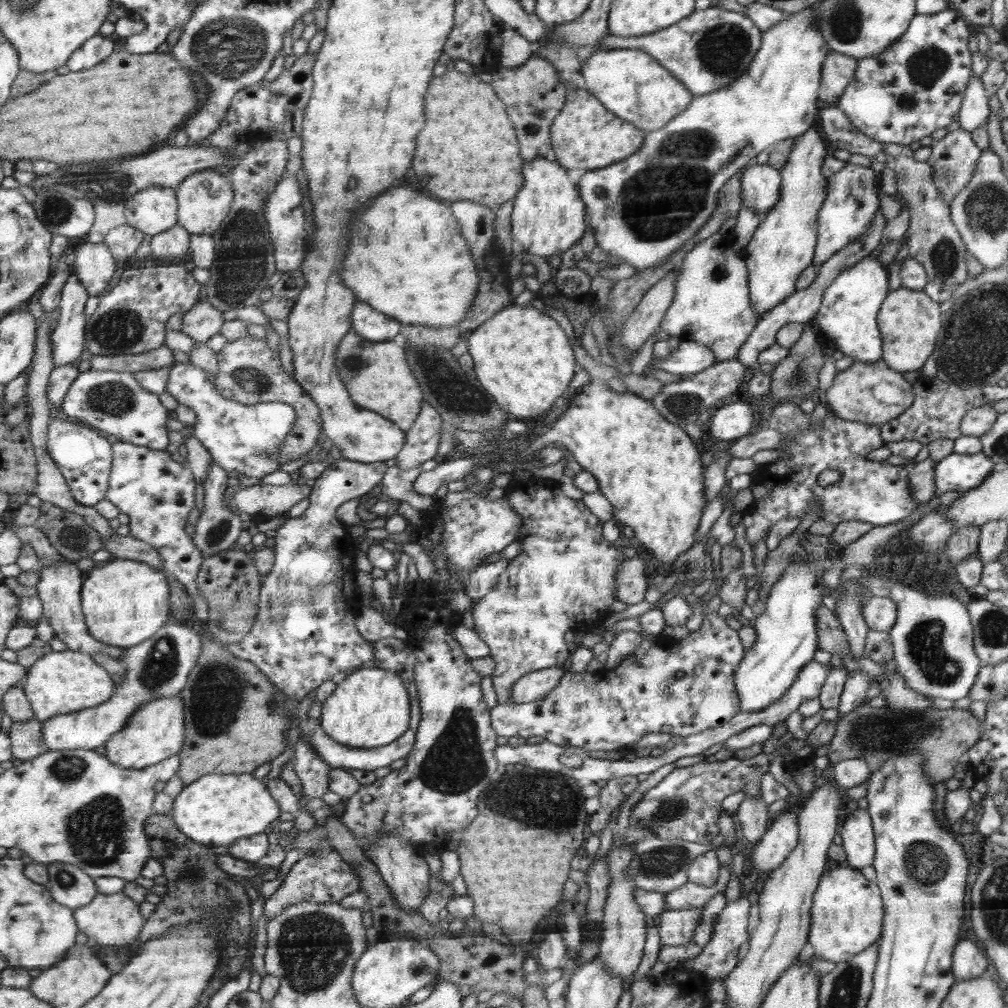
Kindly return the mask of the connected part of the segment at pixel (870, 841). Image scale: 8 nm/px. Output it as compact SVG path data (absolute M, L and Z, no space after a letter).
M855 806L849 809L839 834L847 857L845 866L860 870L873 865L876 860L876 832L868 811Z

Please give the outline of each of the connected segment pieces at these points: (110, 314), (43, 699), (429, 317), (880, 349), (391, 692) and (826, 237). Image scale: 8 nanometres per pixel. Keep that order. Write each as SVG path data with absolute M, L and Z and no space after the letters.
M128 265L121 281L102 295L100 308L88 320L87 348L95 356L144 354L167 346L169 320L200 302L202 283L185 265Z
M70 648L52 651L41 658L30 669L26 681L25 689L35 708L36 718L43 721L104 704L117 692L114 677L106 667L90 654Z
M406 186L390 188L382 198L374 198L358 218L350 222L350 254L340 270L341 278L358 300L408 324L451 328L473 308L481 276L465 238L456 238L458 222L440 200L428 198Z
M866 256L860 262L840 272L824 290L822 302L813 320L818 323L824 343L833 345L853 357L855 362L877 362L884 357L884 340L878 329L877 316L888 294L888 274L878 256Z
M376 667L351 671L322 703L318 719L326 734L344 746L373 749L389 745L409 730L410 696L396 672Z
M846 164L834 176L828 179L825 204L819 218L819 236L817 238L814 265L821 265L828 258L834 256L841 248L846 248L850 242L858 240L862 234L868 232L874 214L881 210L878 186L880 185L878 167L866 167L865 164Z

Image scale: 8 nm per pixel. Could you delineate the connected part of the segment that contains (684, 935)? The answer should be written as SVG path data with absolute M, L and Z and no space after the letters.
M688 907L682 910L668 910L660 914L658 931L662 945L681 946L691 943L702 907Z

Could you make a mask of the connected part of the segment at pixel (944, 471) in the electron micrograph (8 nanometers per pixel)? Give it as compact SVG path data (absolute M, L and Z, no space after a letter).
M981 450L976 454L949 454L936 464L934 486L937 495L976 489L993 475L996 468L994 460Z

